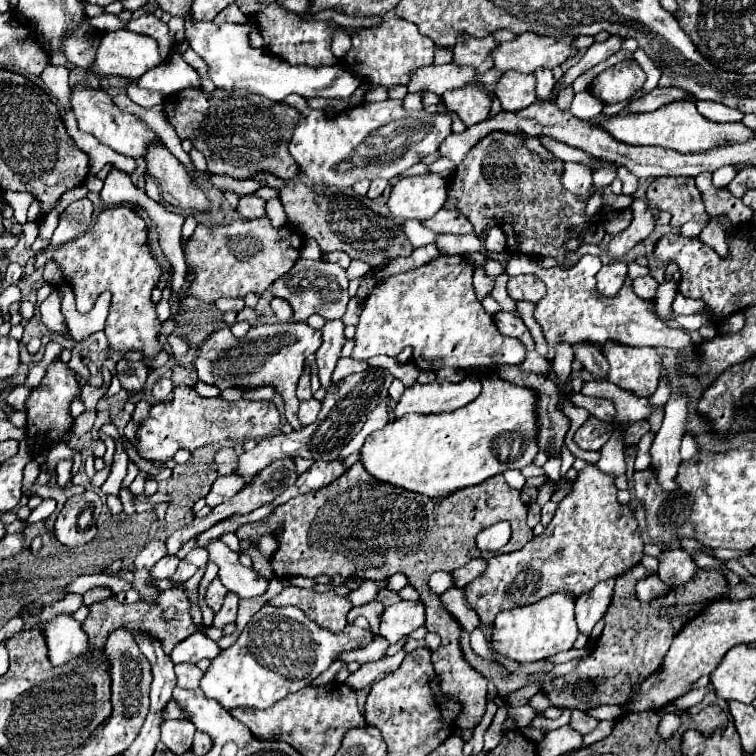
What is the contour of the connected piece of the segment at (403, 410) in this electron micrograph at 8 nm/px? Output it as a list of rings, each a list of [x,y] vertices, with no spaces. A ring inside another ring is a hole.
[[[464,378],[462,382],[430,382],[416,384],[414,388],[406,388],[400,402],[396,404],[394,416],[400,418],[404,414],[442,414],[452,412],[456,408],[466,406],[476,400],[482,386],[478,378]]]

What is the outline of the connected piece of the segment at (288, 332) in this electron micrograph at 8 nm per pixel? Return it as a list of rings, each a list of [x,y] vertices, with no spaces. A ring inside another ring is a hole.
[[[276,322],[276,324],[260,324],[250,328],[244,338],[234,338],[230,328],[220,328],[206,340],[192,358],[192,366],[204,384],[212,384],[220,390],[226,388],[244,388],[252,390],[258,386],[272,386],[276,394],[284,400],[284,416],[292,428],[302,428],[298,424],[298,398],[296,398],[296,382],[300,372],[286,372],[286,370],[302,370],[302,360],[314,354],[322,344],[320,330],[310,328],[302,322]],[[284,358],[296,360],[296,364],[282,364]]]

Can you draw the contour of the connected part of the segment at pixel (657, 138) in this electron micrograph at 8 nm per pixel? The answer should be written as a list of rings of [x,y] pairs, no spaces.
[[[692,100],[670,102],[658,108],[656,112],[648,112],[648,114],[618,114],[618,116],[602,120],[600,128],[624,144],[632,144],[632,146],[652,144],[652,146],[662,146],[662,148],[674,148],[676,152],[686,152],[686,154],[704,152],[704,150],[724,146],[724,144],[746,142],[752,138],[752,130],[748,130],[742,122],[716,124],[716,122],[706,120],[704,116],[698,114],[696,104]]]

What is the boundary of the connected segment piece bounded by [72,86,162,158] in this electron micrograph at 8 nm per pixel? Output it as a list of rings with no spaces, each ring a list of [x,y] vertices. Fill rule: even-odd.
[[[76,86],[72,92],[72,108],[74,114],[78,118],[78,126],[82,132],[92,134],[94,138],[98,138],[102,144],[106,144],[108,148],[130,156],[130,158],[144,158],[146,150],[150,144],[160,144],[162,140],[146,126],[146,122],[138,120],[134,114],[120,110],[108,92],[104,90],[92,90],[88,86]]]

